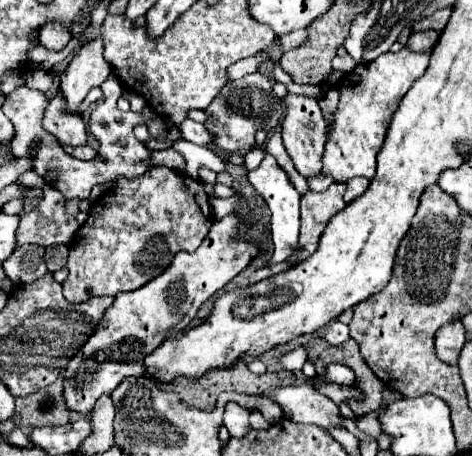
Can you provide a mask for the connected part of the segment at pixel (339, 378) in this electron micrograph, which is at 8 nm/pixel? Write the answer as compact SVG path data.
M331 364L331 368L327 368L327 374L323 378L321 376L317 378L327 382L337 382L341 386L353 386L353 372L343 364Z

